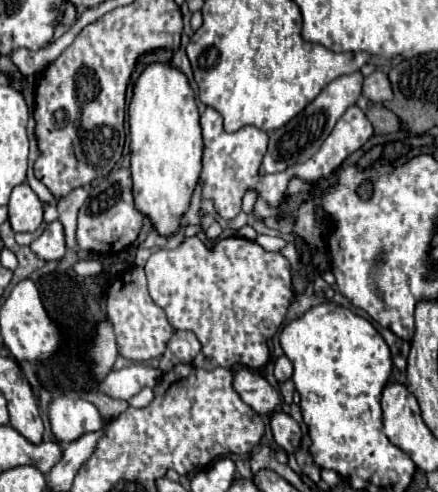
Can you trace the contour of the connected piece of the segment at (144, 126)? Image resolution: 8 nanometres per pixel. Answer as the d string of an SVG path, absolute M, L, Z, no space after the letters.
M149 63L143 69L129 103L129 137L135 207L153 221L157 233L173 235L197 187L203 153L195 95L181 69L171 63Z

